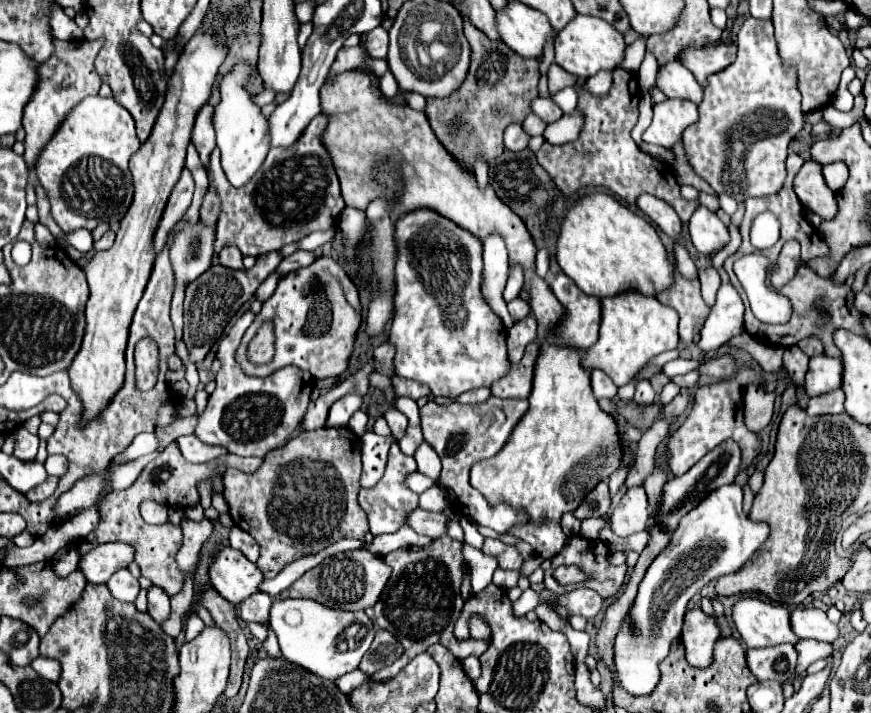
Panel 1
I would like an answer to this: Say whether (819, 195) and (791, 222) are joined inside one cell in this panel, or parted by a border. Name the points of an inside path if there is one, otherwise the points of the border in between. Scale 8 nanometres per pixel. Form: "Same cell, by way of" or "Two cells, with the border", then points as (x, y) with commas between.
Two cells, with the border (805, 207), (800, 202), (796, 192), (794, 192), (793, 181), (806, 160)

